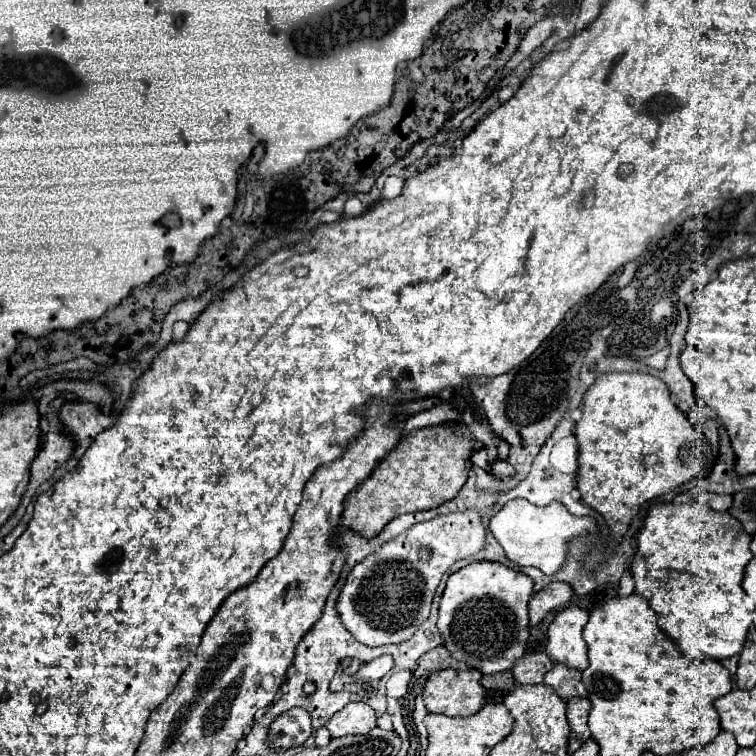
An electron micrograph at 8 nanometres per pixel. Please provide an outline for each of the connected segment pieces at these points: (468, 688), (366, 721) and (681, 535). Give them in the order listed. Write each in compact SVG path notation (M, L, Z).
M438 670L428 676L424 704L428 712L446 716L472 716L486 704L480 670Z
M352 702L326 722L326 728L330 730L332 738L348 734L368 734L374 726L376 726L376 714L366 702Z
M688 502L688 504L654 504L650 510L648 510L648 516L644 520L644 526L638 534L638 550L634 554L634 560L632 560L632 578L636 582L636 594L646 598L650 608L656 612L658 616L658 626L672 638L678 642L678 648L684 656L688 658L700 658L700 656L712 656L716 660L724 660L724 658L730 658L730 656L736 656L740 654L740 650L744 648L744 642L746 642L746 636L750 632L750 626L752 626L752 614L748 610L748 606L744 604L744 590L742 590L742 578L744 578L744 568L746 564L750 562L752 558L752 552L750 552L750 534L746 534L740 526L740 522L736 518L732 518L728 512L716 512L712 510L708 504L700 504L700 502Z

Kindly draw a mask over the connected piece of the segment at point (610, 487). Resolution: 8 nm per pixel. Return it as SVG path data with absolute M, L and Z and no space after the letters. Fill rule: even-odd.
M598 374L596 382L582 398L582 420L576 424L574 436L578 440L578 490L582 502L600 512L610 528L610 538L620 542L640 506L690 478L708 474L718 458L718 446L712 446L670 400L668 386L650 374Z

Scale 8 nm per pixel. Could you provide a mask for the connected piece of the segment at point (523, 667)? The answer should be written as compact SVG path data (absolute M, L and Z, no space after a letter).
M544 652L524 654L512 668L518 684L540 684L546 672L554 666L554 662Z

